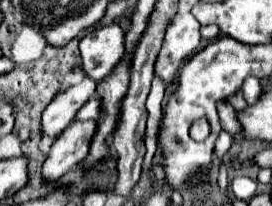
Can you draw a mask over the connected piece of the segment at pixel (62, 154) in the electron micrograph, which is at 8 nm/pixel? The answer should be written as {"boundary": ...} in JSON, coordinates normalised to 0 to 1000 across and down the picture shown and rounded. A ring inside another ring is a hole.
{"boundary":[[[268,587],[195,694],[180,762],[158,791],[158,869],[217,869],[254,820],[290,801],[327,752],[349,636],[349,587]]]}

